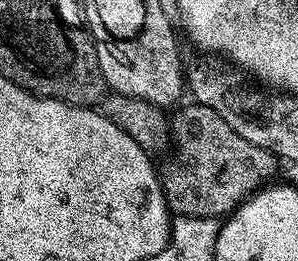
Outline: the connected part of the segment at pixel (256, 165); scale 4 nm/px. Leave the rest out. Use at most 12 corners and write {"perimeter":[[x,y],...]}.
{"perimeter":[[212,107],[172,117],[160,165],[174,217],[222,219],[276,158]]}

